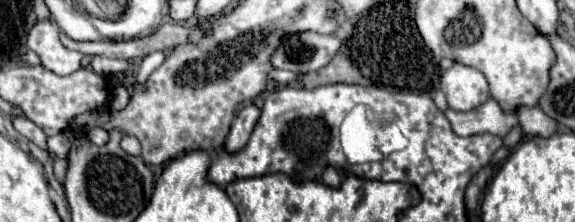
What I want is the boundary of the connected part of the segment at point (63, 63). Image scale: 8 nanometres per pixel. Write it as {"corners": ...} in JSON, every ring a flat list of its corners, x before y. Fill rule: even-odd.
{"corners":[[50,20,36,22,26,36,28,50,36,52,42,66,58,76,68,76,80,68,82,54,62,46,58,38,58,26]]}

